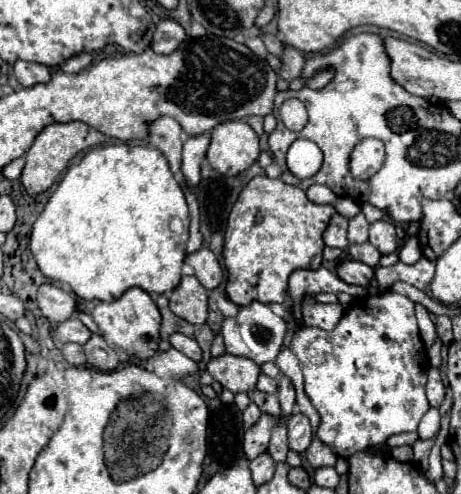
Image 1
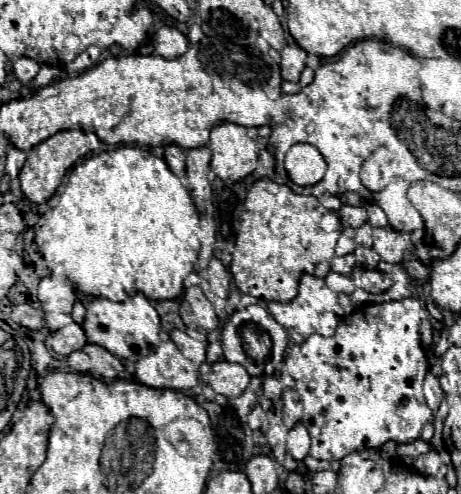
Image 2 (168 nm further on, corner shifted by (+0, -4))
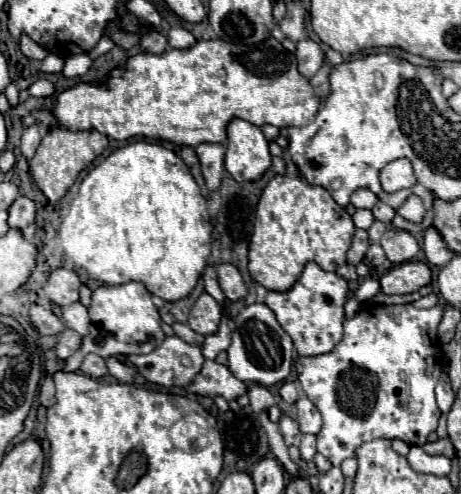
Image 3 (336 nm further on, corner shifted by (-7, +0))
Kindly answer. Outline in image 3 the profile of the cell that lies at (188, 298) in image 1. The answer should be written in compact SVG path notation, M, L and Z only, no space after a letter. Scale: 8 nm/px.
M203 292L189 312L189 328L205 336L205 334L215 334L219 322L221 322L219 304L207 292Z

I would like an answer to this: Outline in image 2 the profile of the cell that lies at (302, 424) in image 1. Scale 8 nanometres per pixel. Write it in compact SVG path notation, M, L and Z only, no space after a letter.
M302 424L292 426L290 432L288 432L288 438L286 438L286 450L288 450L288 454L294 460L304 460L304 458L308 458L310 446L312 446L312 438L310 438L306 426L302 426Z

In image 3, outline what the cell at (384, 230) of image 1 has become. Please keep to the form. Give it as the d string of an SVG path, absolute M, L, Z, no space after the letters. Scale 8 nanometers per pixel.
M389 228L383 238L381 238L381 246L387 254L387 258L395 264L401 264L401 262L407 262L411 258L417 256L419 252L419 244L417 240L405 232L405 230L397 230L397 228Z

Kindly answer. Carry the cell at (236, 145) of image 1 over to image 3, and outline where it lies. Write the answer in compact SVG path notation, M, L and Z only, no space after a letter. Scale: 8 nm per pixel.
M231 120L229 126L227 126L227 136L229 136L229 142L227 142L227 154L225 154L225 168L227 172L237 180L237 182L253 182L253 180L259 180L267 168L271 166L271 152L269 152L269 142L267 138L263 136L261 128L247 122L247 120Z

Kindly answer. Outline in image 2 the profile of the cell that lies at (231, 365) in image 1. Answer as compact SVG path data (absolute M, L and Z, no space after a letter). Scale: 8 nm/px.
M230 362L212 364L210 386L216 394L222 394L226 398L238 398L248 388L248 384L250 374L242 366Z

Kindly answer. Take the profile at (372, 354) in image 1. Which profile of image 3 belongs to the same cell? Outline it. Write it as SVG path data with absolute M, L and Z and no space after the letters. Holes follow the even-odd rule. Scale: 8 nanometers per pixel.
M413 304L371 306L357 312L355 318L345 319L345 336L333 352L295 362L305 396L323 416L323 428L317 434L317 452L333 466L341 466L345 458L355 456L355 450L363 442L375 438L399 438L409 446L423 446L427 442L442 414L435 402L435 384L443 372L439 360L443 358L443 350L437 340L441 318L441 304L427 310ZM357 372L371 376L371 388L359 390ZM409 406L423 408L415 412Z

